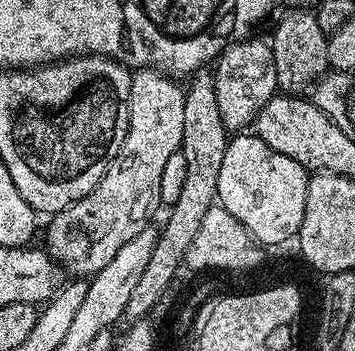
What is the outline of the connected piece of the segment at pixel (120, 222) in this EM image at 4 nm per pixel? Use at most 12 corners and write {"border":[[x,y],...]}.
{"border":[[132,74],[128,131],[89,194],[51,215],[46,251],[91,276],[161,209],[185,87]]}

